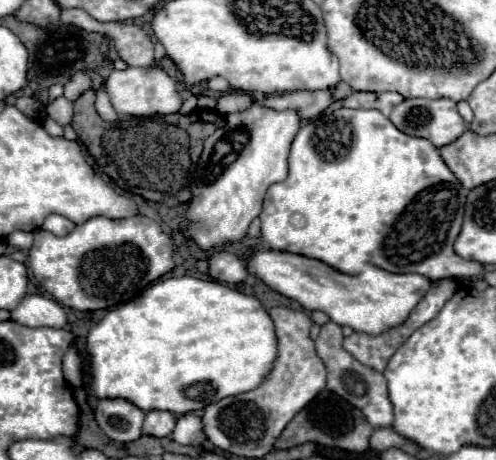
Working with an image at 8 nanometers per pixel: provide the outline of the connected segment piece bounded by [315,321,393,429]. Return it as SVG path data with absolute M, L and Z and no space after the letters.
M329 321L329 323L325 323L321 327L321 333L319 333L317 341L315 341L317 355L321 357L321 361L327 367L327 389L337 393L339 397L343 397L353 407L357 407L375 429L391 427L391 423L393 423L393 407L391 407L391 401L389 401L389 395L387 395L385 377L381 373L377 373L375 369L361 365L347 351L343 351L341 341L343 341L341 327L337 323L333 323L333 321Z

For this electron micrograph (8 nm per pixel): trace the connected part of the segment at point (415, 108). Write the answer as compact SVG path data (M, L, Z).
M405 99L403 103L399 103L391 117L393 125L407 133L407 135L413 135L413 137L423 137L423 139L429 139L435 147L443 147L443 145L449 145L451 141L455 141L455 137L461 137L469 127L467 123L463 121L463 117L459 115L457 111L457 103L451 101L451 99L437 99L437 101L431 101L431 99Z

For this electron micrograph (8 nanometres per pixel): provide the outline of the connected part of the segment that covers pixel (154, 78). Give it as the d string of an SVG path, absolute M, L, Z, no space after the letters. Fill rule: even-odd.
M127 67L125 71L111 71L111 75L105 81L105 89L109 93L113 109L121 117L153 117L153 115L167 115L177 113L181 107L181 99L175 87L175 81L159 67L151 69L139 69L139 67Z

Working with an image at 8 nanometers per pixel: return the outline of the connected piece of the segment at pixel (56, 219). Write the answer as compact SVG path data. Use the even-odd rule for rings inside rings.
M49 215L49 217L45 219L45 223L43 223L43 229L45 229L45 231L49 231L49 233L53 233L53 235L59 235L59 237L71 233L73 227L75 227L75 223L73 223L71 219L63 217L63 215Z

